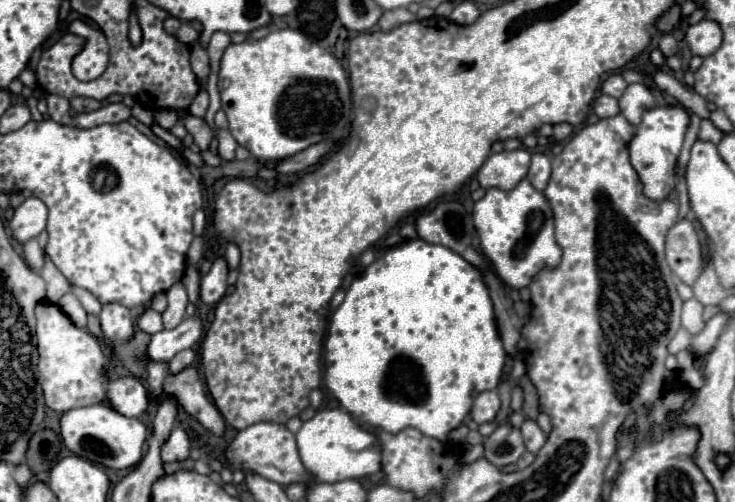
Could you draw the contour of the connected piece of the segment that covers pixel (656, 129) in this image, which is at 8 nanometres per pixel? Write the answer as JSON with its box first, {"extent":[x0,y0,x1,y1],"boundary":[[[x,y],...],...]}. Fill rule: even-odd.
{"extent":[629,107,689,201],"boundary":[[[655,107],[645,111],[643,121],[637,127],[637,133],[629,145],[629,157],[639,179],[643,181],[645,187],[643,193],[649,199],[659,201],[675,189],[675,173],[677,173],[675,163],[683,145],[687,123],[689,123],[689,115],[681,107]]]}

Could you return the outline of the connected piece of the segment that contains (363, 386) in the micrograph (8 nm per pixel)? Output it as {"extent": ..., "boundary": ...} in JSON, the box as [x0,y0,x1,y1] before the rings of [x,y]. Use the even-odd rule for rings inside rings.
{"extent":[324,239,505,441],"boundary":[[[407,239],[407,241],[391,247],[383,257],[375,259],[365,269],[363,275],[353,279],[353,283],[345,295],[345,301],[337,307],[337,311],[331,317],[327,333],[329,335],[327,335],[327,341],[324,344],[327,391],[339,401],[339,405],[343,409],[347,409],[351,415],[355,415],[355,419],[365,421],[367,425],[383,429],[387,433],[399,433],[401,429],[413,427],[413,429],[419,429],[427,437],[445,441],[447,435],[453,429],[457,429],[463,423],[463,419],[467,417],[475,395],[479,395],[481,391],[497,389],[497,385],[501,381],[503,365],[505,365],[505,349],[503,349],[503,343],[501,343],[501,337],[497,331],[495,311],[493,311],[491,297],[489,297],[489,289],[483,281],[483,273],[477,271],[477,267],[473,267],[471,263],[465,263],[465,259],[461,259],[461,255],[457,255],[453,249],[449,249],[445,245],[425,243],[423,239]]]}

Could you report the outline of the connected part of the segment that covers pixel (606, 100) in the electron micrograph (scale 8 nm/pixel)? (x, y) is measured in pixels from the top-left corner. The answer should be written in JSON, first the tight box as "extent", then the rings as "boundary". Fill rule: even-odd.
{"extent":[593,95,621,119],"boundary":[[[599,95],[593,103],[593,111],[597,117],[605,119],[605,117],[613,117],[613,115],[619,115],[621,109],[619,109],[619,103],[615,97],[609,97],[609,95]]]}

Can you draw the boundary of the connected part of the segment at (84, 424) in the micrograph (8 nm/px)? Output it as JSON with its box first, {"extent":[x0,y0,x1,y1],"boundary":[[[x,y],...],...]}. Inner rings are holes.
{"extent":[61,405,147,469],"boundary":[[[89,405],[71,409],[61,415],[61,439],[69,451],[89,459],[93,463],[105,465],[109,469],[127,469],[141,461],[143,443],[147,439],[147,427],[139,419],[129,419],[119,415],[115,409],[105,405]]]}

